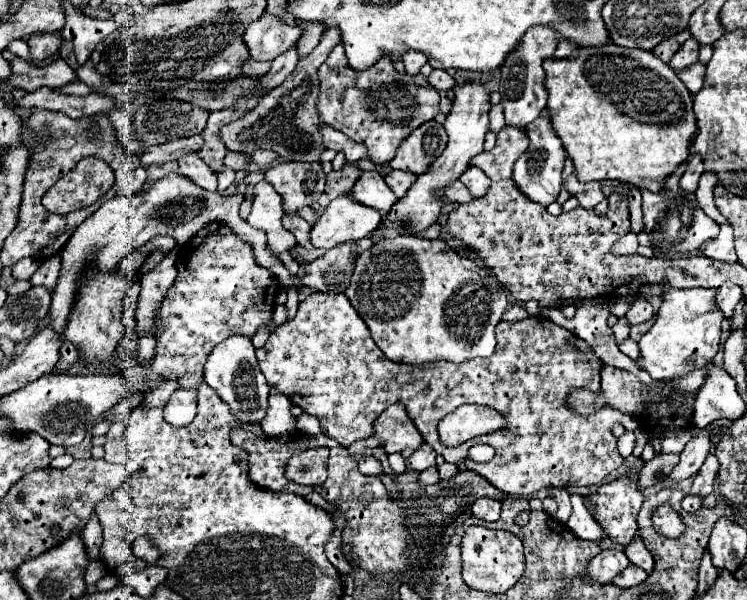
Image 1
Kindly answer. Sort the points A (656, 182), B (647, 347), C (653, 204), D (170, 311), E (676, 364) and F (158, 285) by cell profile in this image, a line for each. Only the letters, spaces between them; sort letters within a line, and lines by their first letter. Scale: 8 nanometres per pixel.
A
B E
C
D
F

